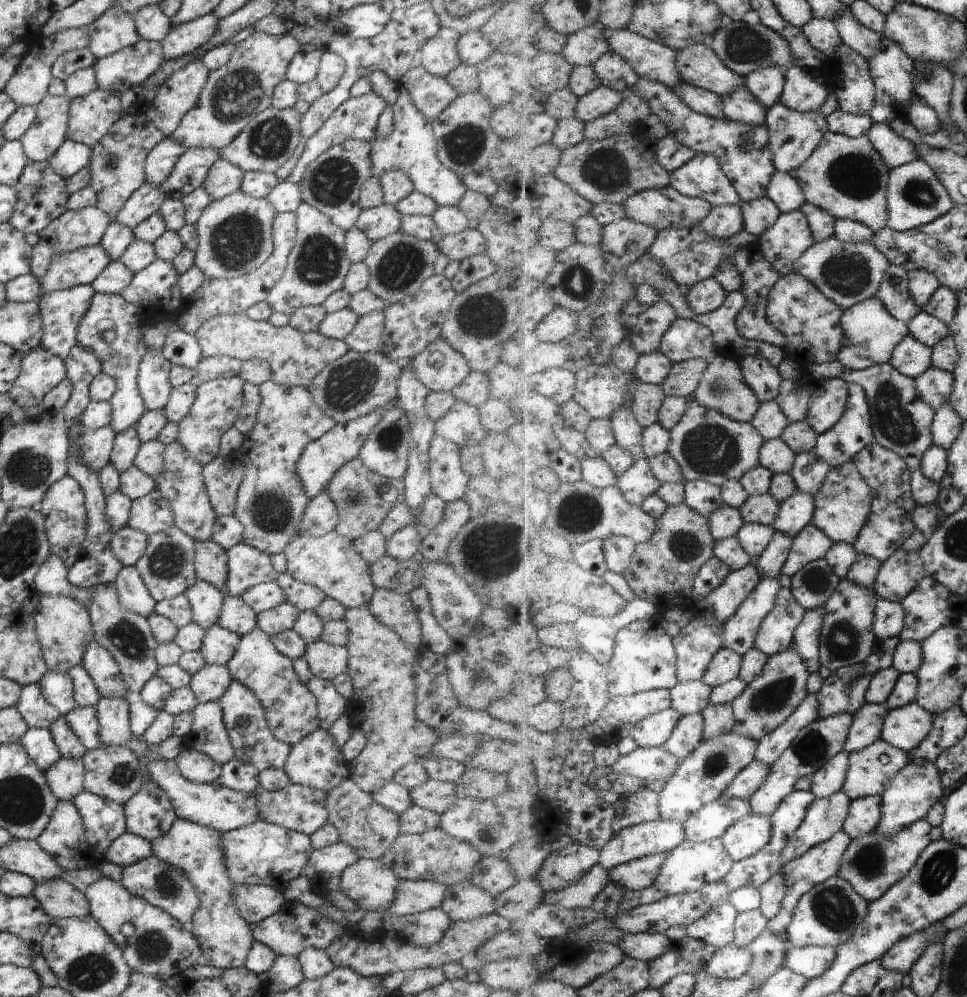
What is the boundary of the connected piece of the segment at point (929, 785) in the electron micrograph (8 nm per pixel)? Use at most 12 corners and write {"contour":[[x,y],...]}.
{"contour":[[912,761],[885,791],[878,832],[926,819],[944,787],[936,762]]}

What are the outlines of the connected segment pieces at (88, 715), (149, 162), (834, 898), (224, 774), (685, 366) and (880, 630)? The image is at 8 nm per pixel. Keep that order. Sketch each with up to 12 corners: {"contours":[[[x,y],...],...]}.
{"contours":[[[75,707],[65,720],[86,751],[101,747],[95,708]],[[165,137],[144,162],[145,182],[159,188],[186,150]],[[837,875],[802,898],[786,938],[846,945],[870,900]],[[233,759],[221,766],[219,783],[237,794],[260,790],[254,766]],[[705,359],[676,363],[661,388],[693,398],[709,370]],[[879,597],[874,629],[880,640],[901,636],[906,608]]]}

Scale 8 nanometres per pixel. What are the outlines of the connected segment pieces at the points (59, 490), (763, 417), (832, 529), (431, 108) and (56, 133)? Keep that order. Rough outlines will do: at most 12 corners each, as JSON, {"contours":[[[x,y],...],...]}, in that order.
{"contours":[[[69,475],[50,486],[46,516],[52,554],[78,556],[89,526],[85,497]],[[776,398],[761,402],[752,424],[765,441],[781,439],[791,421]],[[856,462],[834,467],[812,524],[856,545],[874,492]],[[423,67],[398,80],[430,122],[458,96]],[[46,95],[19,141],[29,161],[49,161],[67,140],[67,95]]]}

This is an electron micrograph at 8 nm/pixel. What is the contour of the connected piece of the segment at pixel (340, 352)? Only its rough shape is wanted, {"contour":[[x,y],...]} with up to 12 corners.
{"contour":[[246,312],[208,320],[203,357],[257,359],[278,385],[308,389],[345,342]]}

